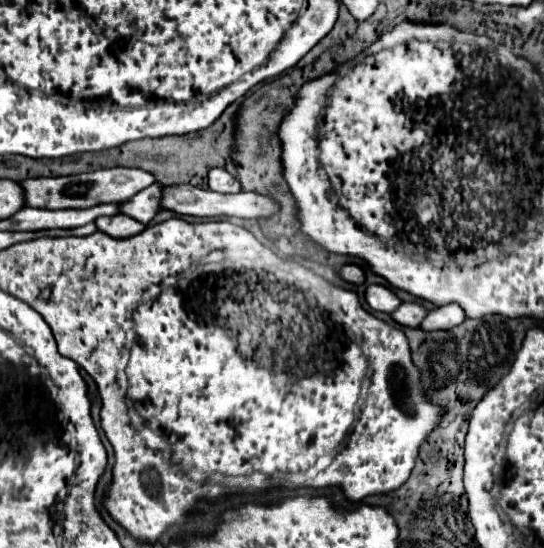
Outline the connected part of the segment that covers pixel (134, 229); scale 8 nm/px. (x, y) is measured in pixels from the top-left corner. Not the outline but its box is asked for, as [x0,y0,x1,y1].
[94,214,146,238]

